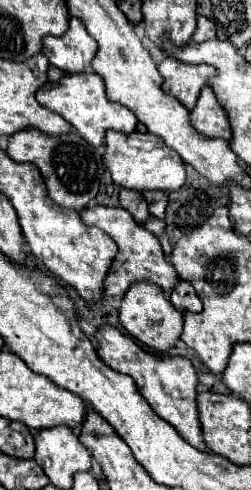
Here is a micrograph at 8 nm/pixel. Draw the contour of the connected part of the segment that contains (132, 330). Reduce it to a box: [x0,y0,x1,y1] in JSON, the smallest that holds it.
[119,283,183,353]

